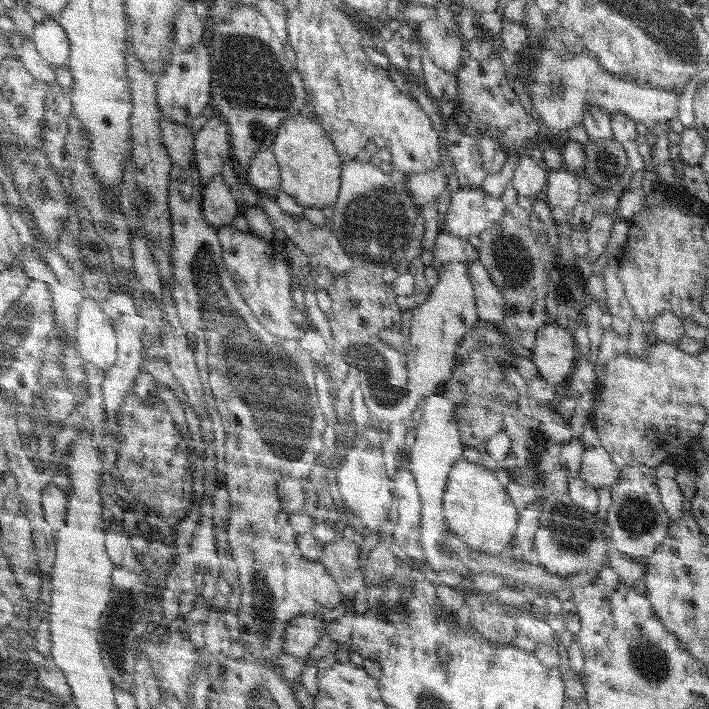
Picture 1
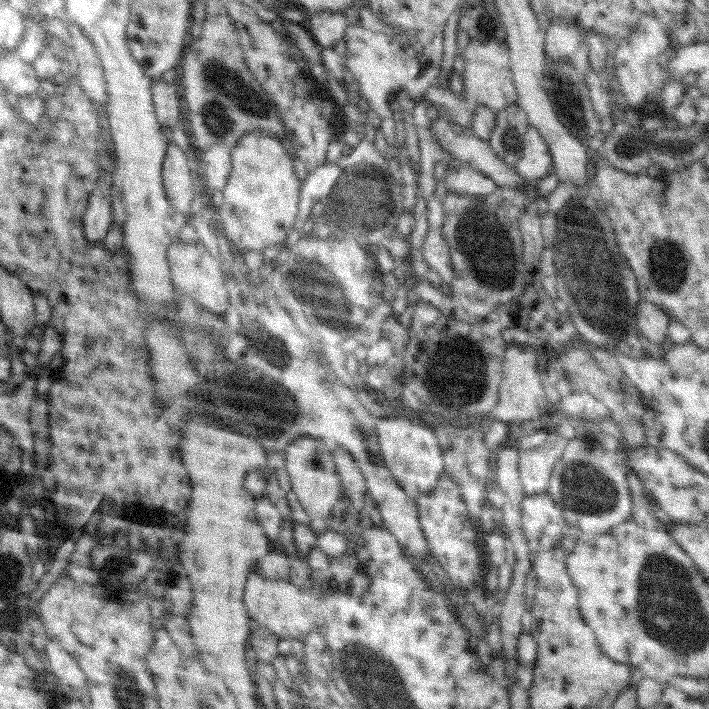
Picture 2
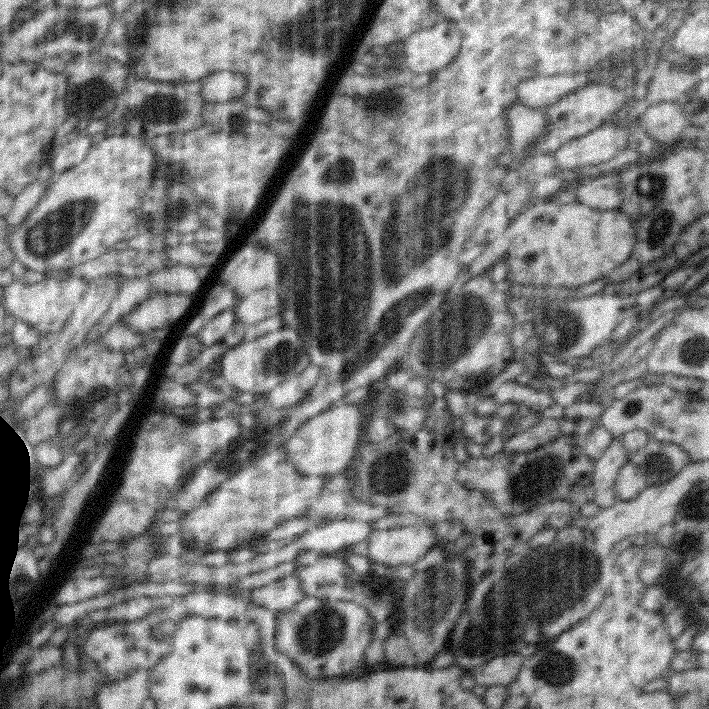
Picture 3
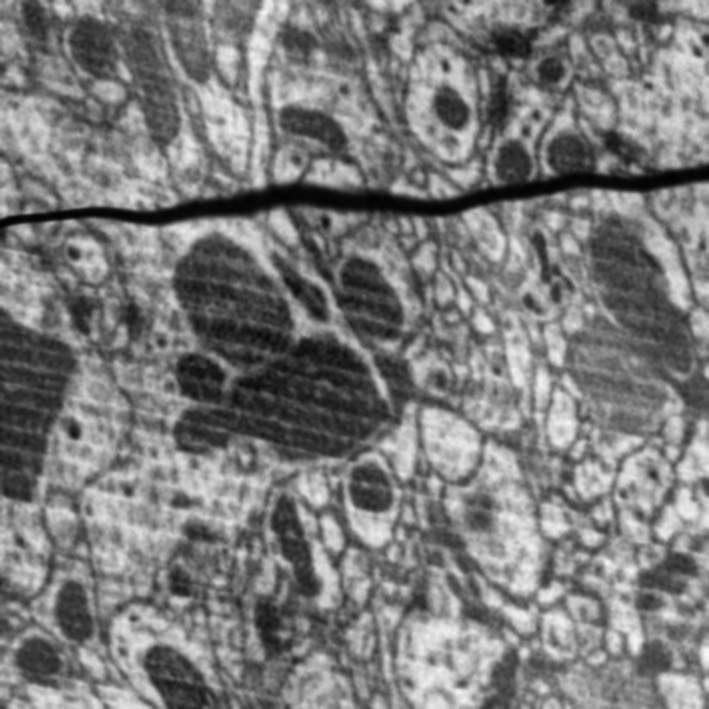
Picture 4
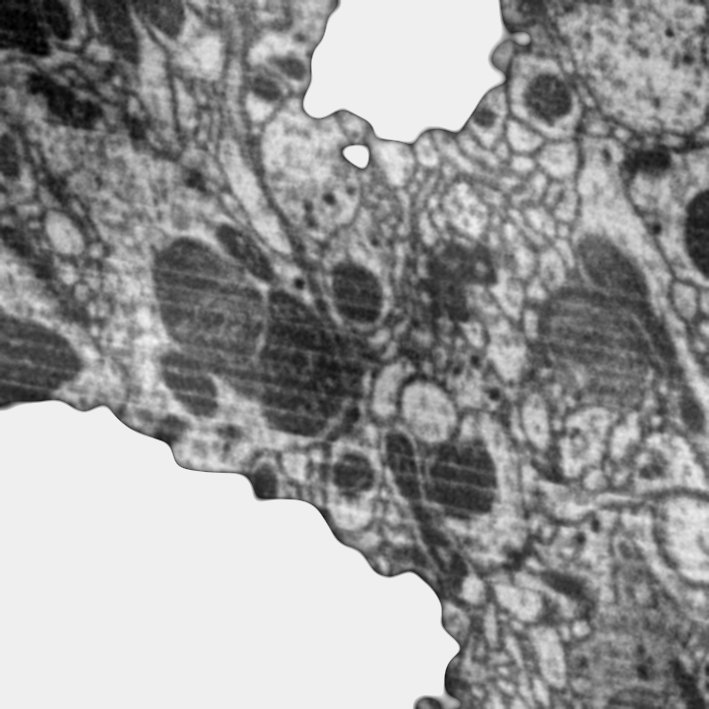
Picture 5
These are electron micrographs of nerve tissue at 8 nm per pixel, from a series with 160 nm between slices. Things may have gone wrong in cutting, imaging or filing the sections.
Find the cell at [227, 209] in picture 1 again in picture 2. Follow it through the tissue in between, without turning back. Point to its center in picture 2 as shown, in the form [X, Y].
[177, 178]

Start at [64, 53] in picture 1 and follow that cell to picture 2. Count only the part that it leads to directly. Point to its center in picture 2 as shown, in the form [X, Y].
[6, 27]

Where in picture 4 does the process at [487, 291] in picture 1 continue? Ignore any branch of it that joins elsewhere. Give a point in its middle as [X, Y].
[489, 236]

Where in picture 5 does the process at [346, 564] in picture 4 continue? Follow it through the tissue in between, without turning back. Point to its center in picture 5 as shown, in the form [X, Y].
[371, 542]

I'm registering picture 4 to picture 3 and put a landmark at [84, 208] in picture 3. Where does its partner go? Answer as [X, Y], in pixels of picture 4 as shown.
[162, 670]

